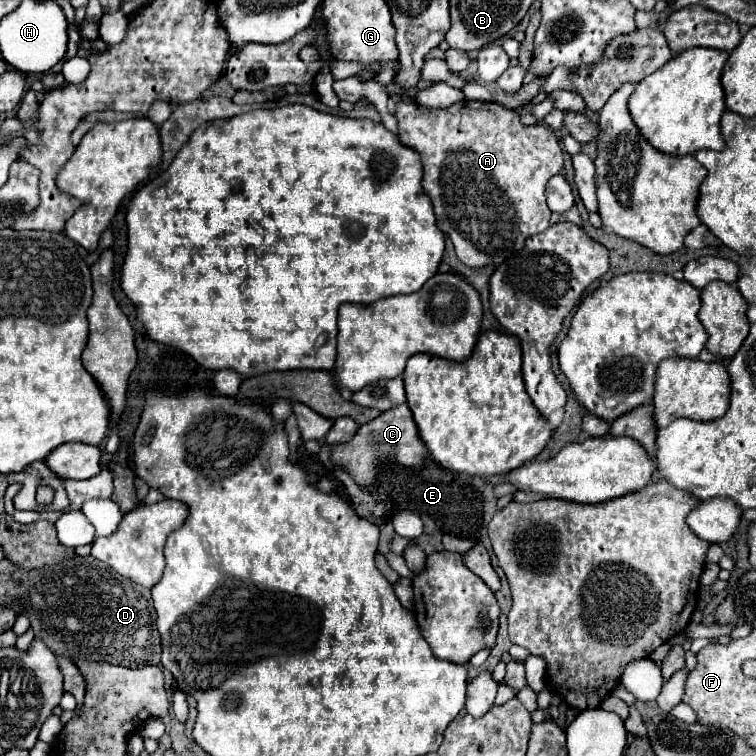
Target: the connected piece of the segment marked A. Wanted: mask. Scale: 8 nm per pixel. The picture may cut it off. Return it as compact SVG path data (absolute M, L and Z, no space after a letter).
M463 99L459 103L453 103L445 109L429 109L429 107L421 107L417 103L399 103L397 105L397 113L395 113L397 121L399 121L399 141L405 145L405 147L411 147L415 149L419 155L421 155L421 161L423 161L423 169L425 169L425 175L423 175L423 191L429 195L431 203L433 203L433 209L435 209L435 215L437 215L437 227L453 241L455 245L455 253L459 257L459 261L467 267L487 267L487 265L501 265L509 255L513 253L519 253L519 249L525 247L525 241L527 237L535 235L535 233L541 233L549 227L549 217L551 217L551 211L547 207L547 201L545 201L545 185L547 181L557 175L561 169L563 169L563 149L561 145L557 143L557 137L553 135L553 131L547 127L547 125L523 125L519 121L519 115L517 111L513 109L507 109L499 103L485 103L485 101L469 101L469 99Z

